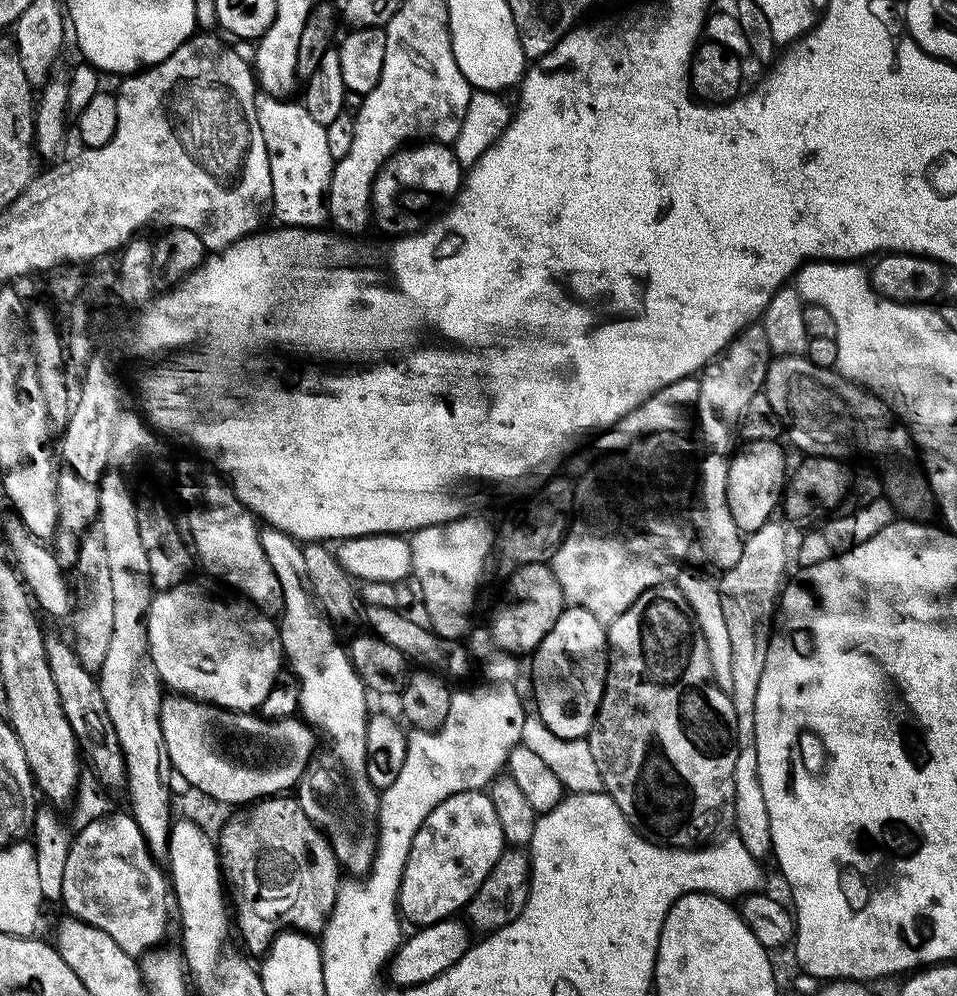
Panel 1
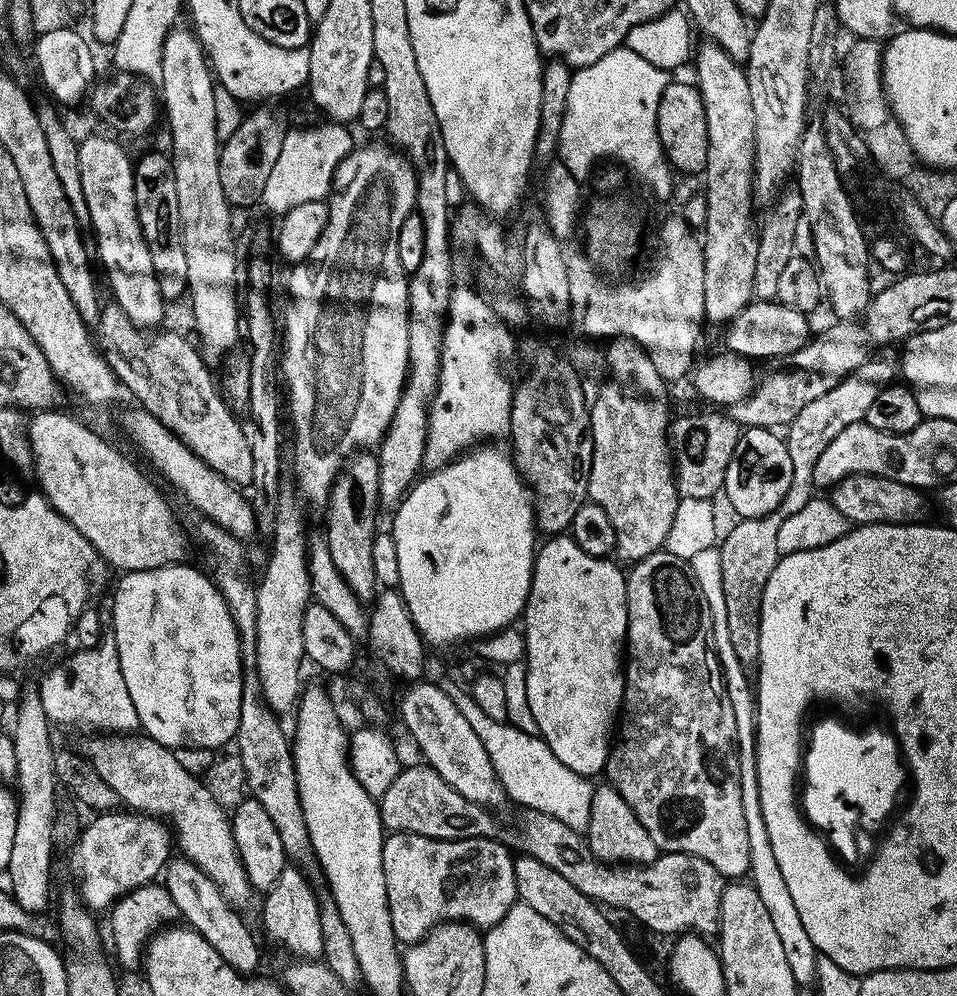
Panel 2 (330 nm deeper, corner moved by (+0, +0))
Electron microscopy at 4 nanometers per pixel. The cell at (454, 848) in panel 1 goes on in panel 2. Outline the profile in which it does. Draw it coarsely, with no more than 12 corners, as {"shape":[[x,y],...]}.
{"shape":[[484,836],[384,837],[404,946],[518,903],[513,853]]}

